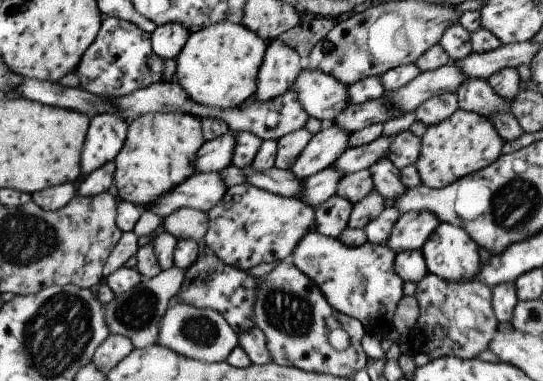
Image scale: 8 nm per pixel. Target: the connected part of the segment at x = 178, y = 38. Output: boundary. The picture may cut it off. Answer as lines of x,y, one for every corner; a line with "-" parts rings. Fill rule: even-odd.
179,23
155,26
150,34
152,51
163,60
174,58
189,36
188,30

